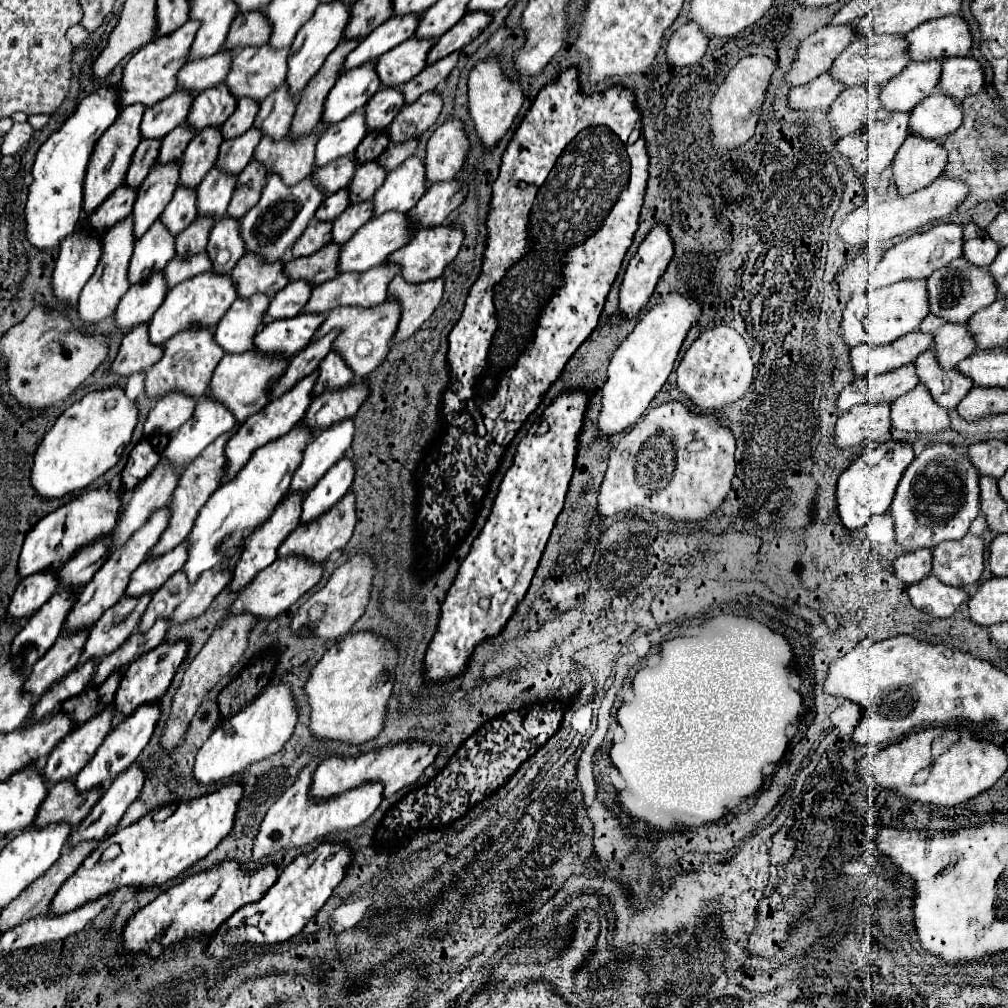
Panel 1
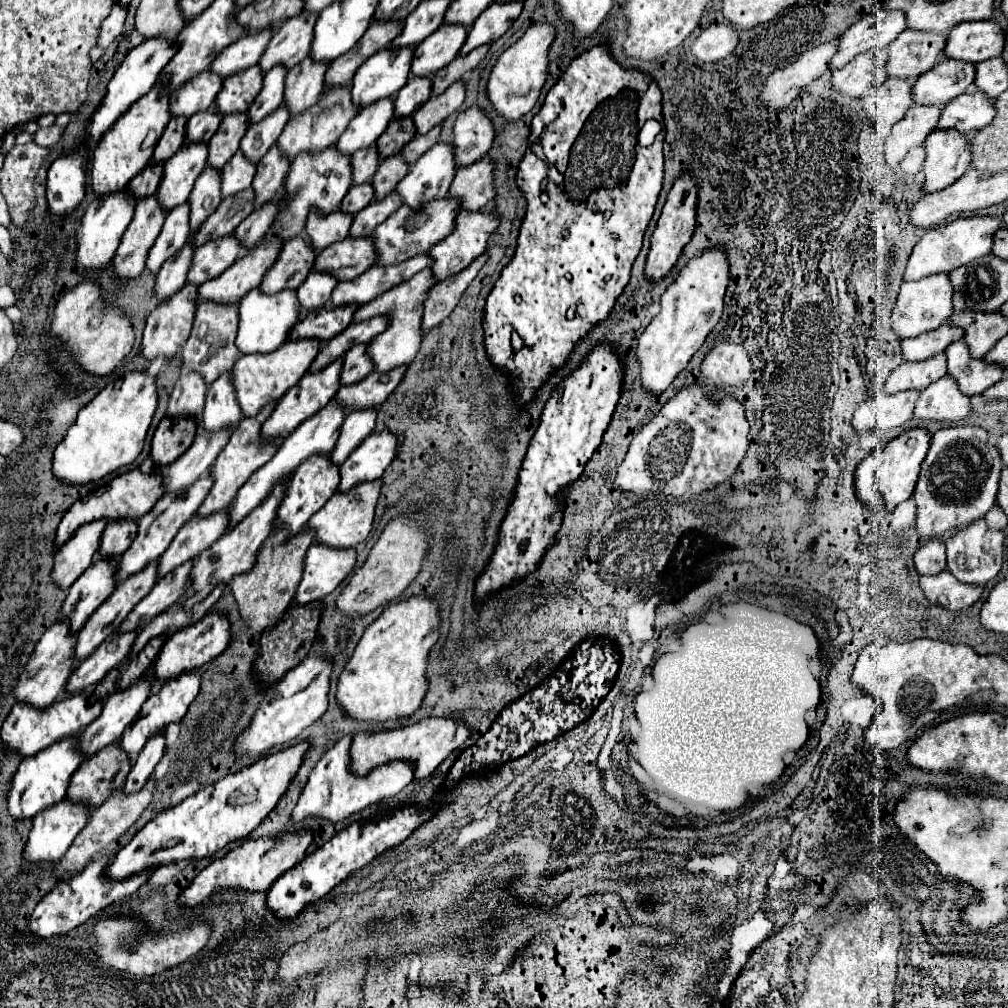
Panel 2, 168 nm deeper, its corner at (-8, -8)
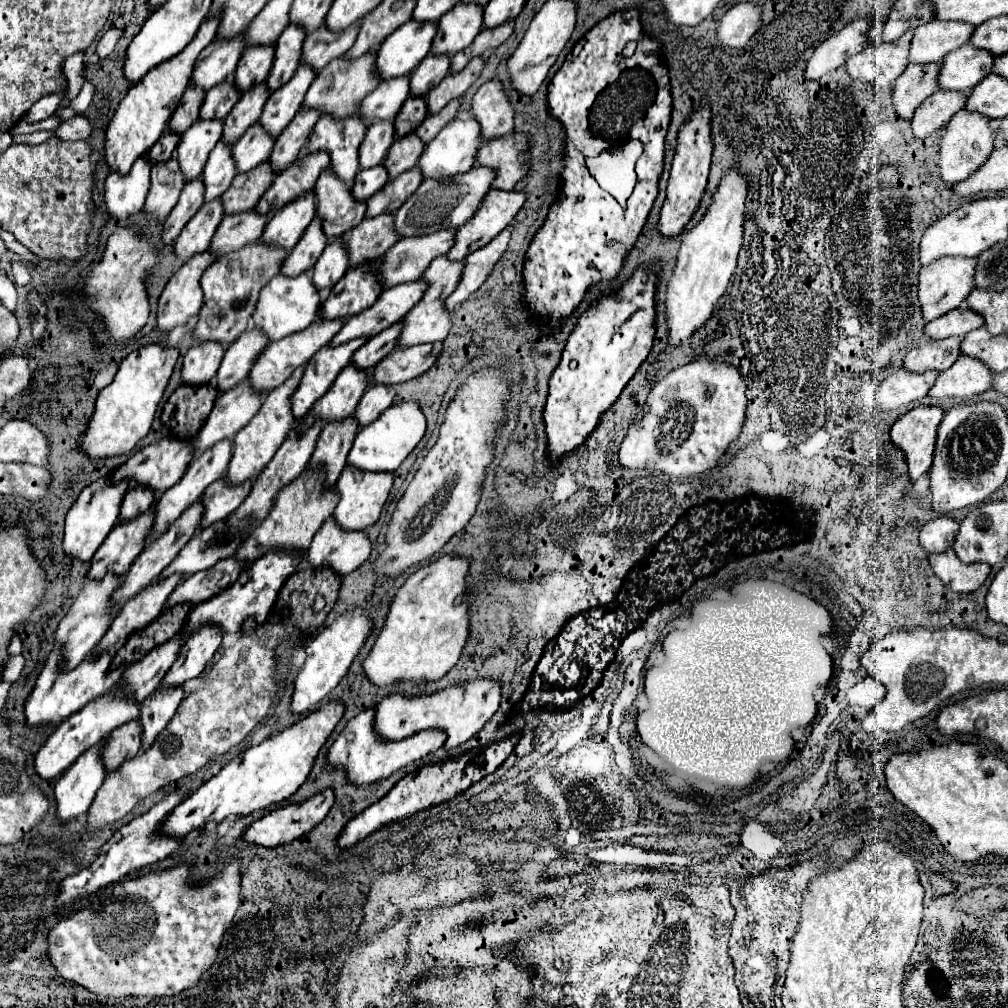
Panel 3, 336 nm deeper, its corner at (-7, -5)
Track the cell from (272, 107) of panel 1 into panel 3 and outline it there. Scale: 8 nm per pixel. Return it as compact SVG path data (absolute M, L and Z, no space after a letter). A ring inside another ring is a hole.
M360 22L352 24L350 28L342 32L332 32L328 26L320 26L316 32L310 32L304 40L304 50L302 50L302 62L310 64L316 72L322 70L332 58L344 56L352 44L356 42L360 30Z

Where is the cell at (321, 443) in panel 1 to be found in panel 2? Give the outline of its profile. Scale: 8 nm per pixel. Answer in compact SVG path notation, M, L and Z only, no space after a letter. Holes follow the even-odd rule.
M361 409L361 411L351 411L343 425L341 425L341 435L339 441L331 453L331 463L343 465L345 459L371 435L375 427L375 409Z

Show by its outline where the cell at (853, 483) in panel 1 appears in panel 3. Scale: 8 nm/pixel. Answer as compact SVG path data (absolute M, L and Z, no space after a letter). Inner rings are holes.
M918 406L900 416L892 426L892 442L896 442L910 468L910 478L918 480L932 466L936 430L944 416L940 406Z

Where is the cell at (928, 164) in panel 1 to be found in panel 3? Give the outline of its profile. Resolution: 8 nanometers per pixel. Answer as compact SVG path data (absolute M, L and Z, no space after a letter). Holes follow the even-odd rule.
M960 110L946 126L946 134L940 142L940 174L942 180L948 184L958 184L960 180L966 180L988 160L988 156L994 150L994 138L996 132L990 128L990 118L978 112Z

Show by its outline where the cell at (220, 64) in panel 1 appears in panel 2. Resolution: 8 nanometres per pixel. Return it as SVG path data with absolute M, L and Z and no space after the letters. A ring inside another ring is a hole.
M265 31L265 35L245 35L245 37L237 39L235 43L225 47L217 55L217 59L211 63L209 71L227 79L235 73L241 73L241 71L253 67L257 63L257 55L261 55L261 51L265 51L265 43L269 43L269 39L271 39L269 31Z

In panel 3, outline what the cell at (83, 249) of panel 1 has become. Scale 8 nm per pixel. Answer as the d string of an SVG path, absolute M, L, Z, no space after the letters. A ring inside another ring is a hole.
M140 156L128 174L110 172L106 178L106 206L108 212L116 218L128 218L142 210L146 194L150 190L150 168L152 162L146 156Z

